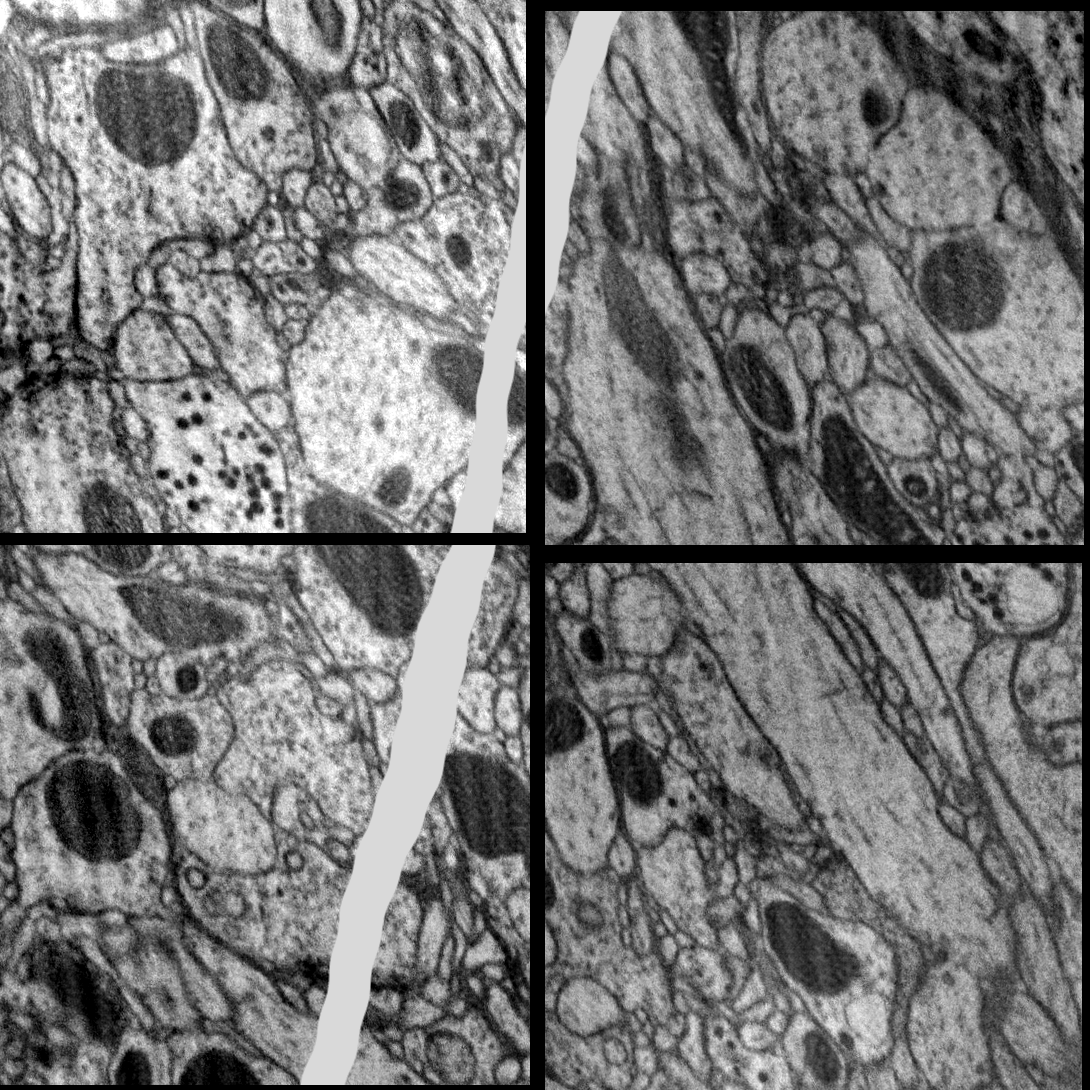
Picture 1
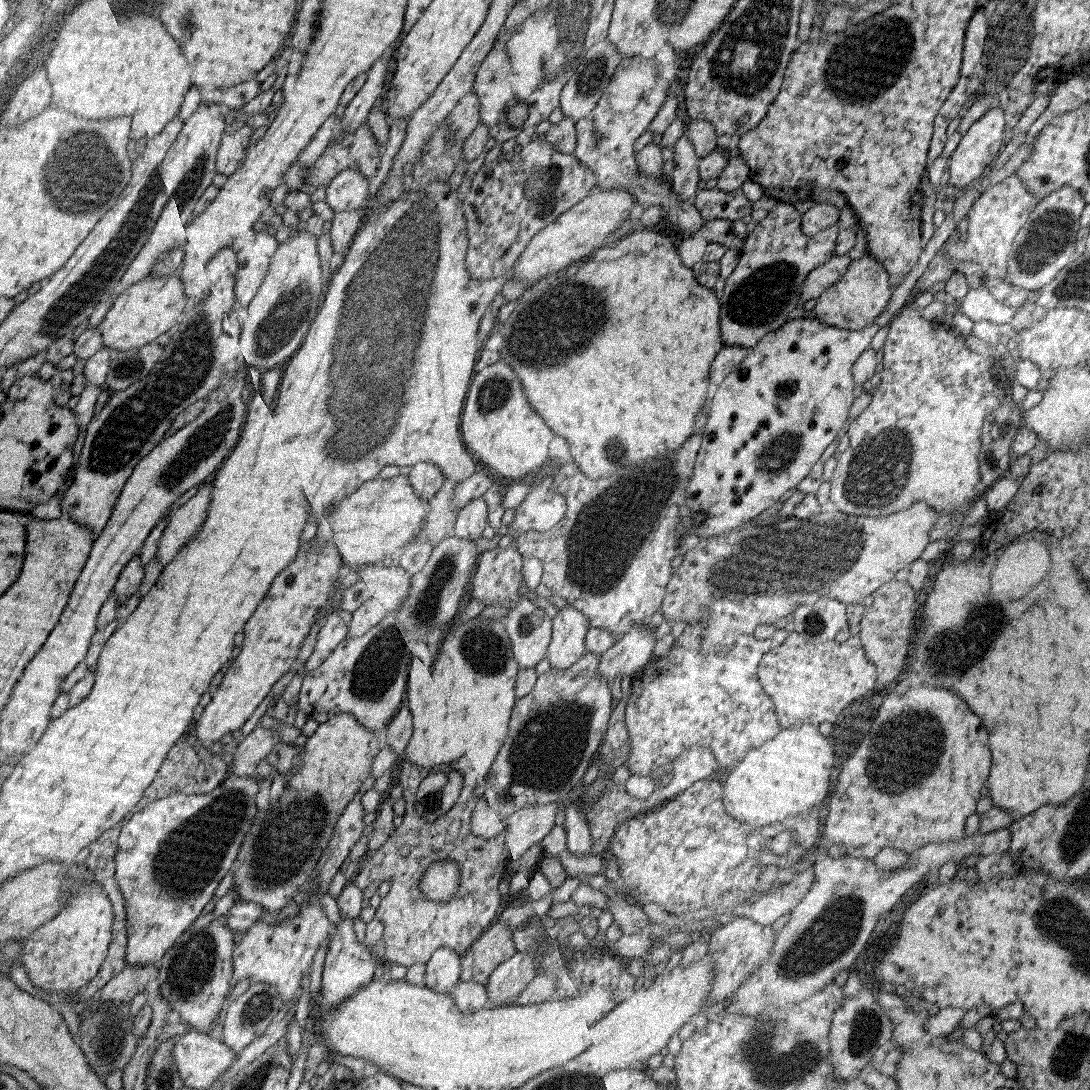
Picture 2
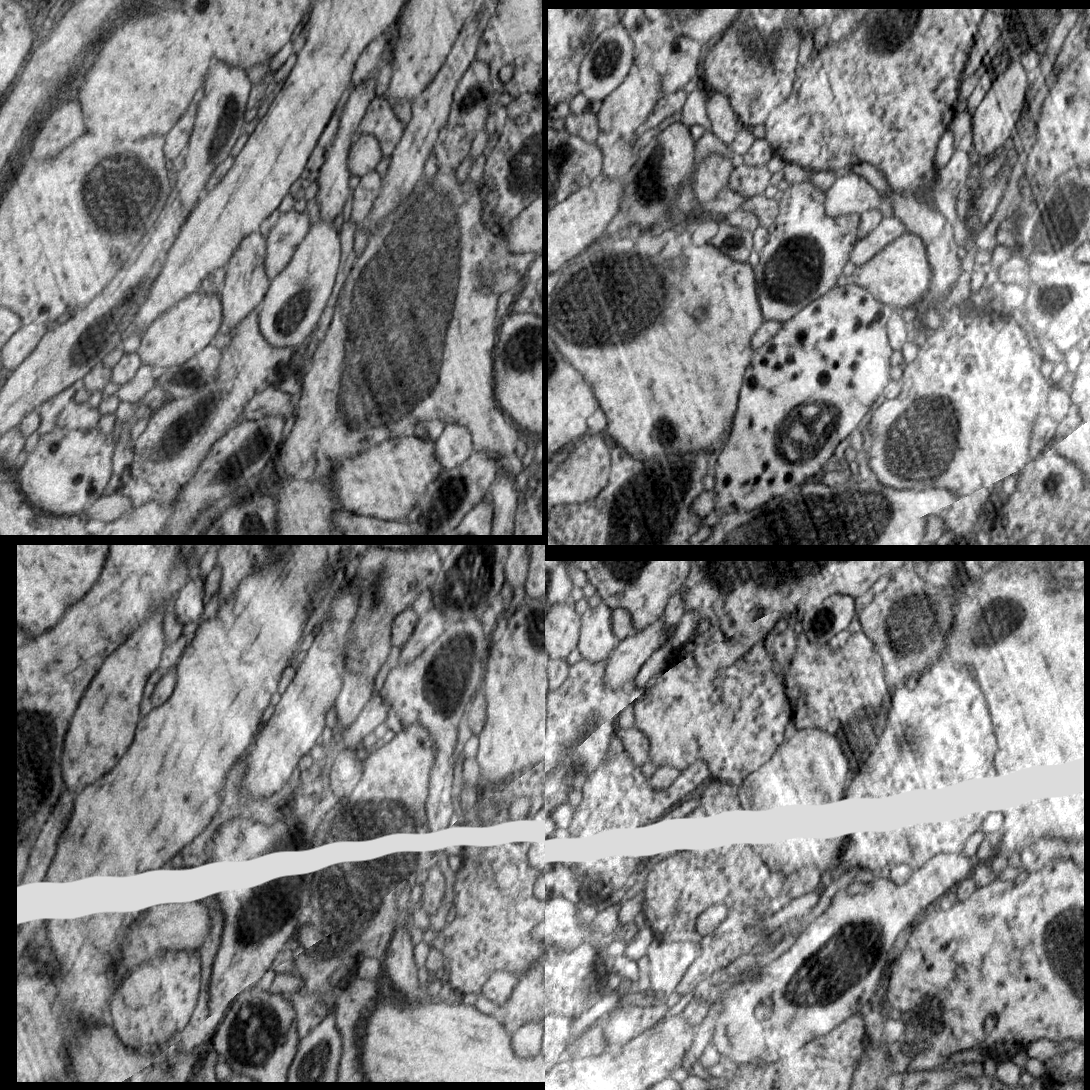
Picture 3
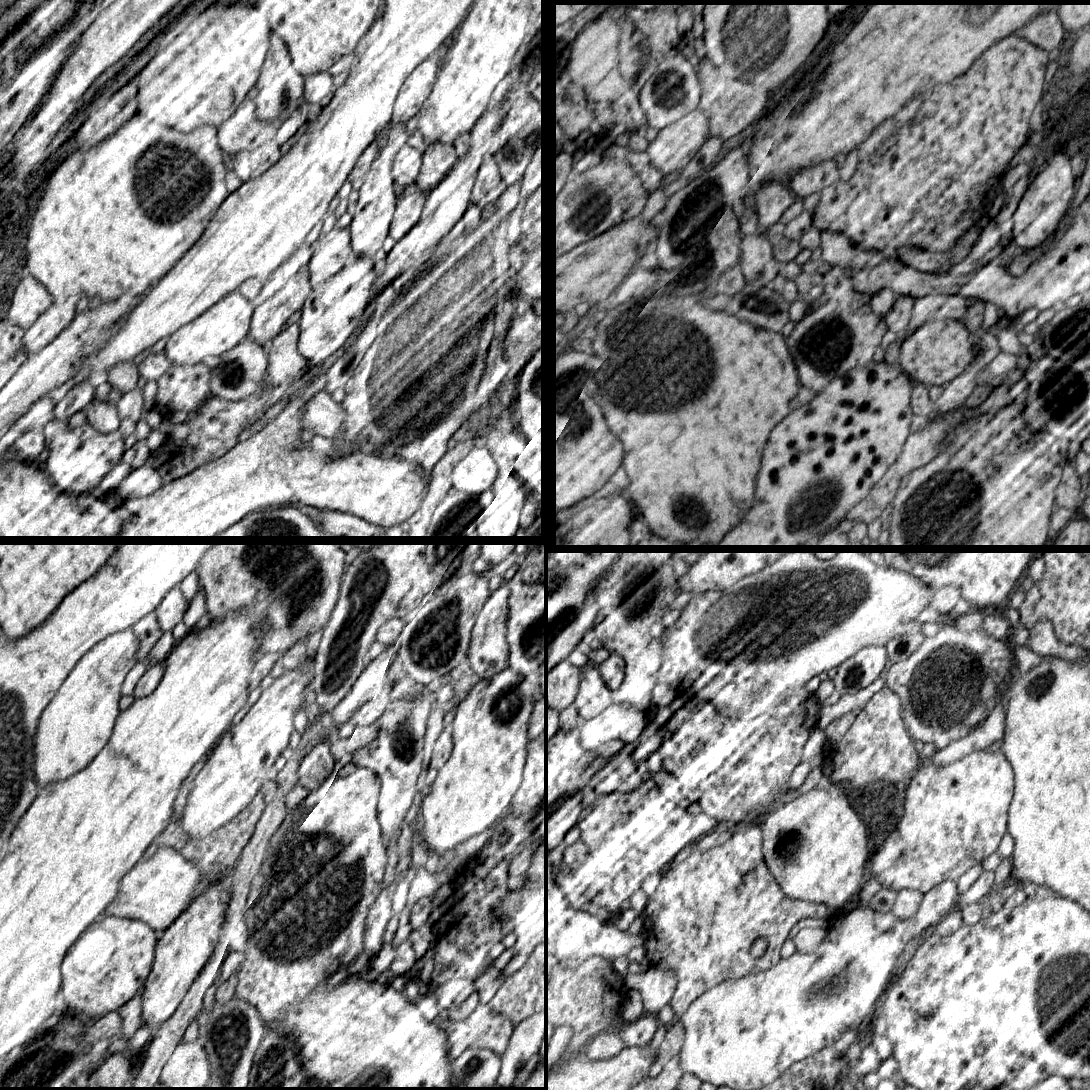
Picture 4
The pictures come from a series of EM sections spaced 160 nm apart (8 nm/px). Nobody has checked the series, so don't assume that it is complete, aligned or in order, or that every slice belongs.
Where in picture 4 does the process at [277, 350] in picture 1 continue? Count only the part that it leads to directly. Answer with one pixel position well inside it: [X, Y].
[840, 332]

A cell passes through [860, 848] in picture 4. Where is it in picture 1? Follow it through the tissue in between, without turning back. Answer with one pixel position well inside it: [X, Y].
[229, 832]

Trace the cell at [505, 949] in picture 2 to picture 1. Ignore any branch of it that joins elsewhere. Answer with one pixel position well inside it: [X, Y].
[510, 1022]

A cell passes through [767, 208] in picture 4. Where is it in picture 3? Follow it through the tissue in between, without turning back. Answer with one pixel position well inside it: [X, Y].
[723, 125]

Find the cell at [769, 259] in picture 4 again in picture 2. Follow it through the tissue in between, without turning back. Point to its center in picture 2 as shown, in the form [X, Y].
[685, 160]

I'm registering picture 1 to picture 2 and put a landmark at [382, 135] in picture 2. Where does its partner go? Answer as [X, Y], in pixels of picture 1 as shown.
[667, 222]

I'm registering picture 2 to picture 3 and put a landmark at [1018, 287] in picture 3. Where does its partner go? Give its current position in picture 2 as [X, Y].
[988, 321]

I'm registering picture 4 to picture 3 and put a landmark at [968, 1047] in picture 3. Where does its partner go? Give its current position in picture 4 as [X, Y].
[955, 1076]

